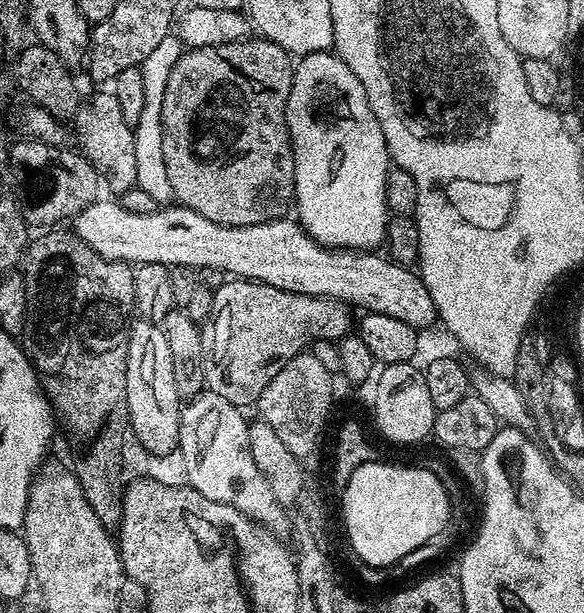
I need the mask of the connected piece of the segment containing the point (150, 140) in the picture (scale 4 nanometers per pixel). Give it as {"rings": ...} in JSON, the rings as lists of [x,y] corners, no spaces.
{"rings":[[[169,37],[146,57],[139,70],[142,83],[145,85],[145,105],[141,116],[135,123],[132,136],[134,137],[134,169],[136,170],[136,186],[147,193],[156,205],[168,205],[176,198],[170,185],[170,176],[166,173],[166,161],[162,157],[162,97],[166,97],[166,81],[170,81],[170,69],[176,64],[176,57],[182,44],[176,37]]]}

